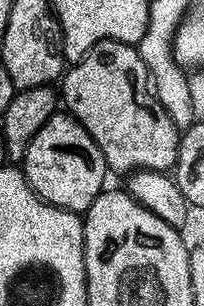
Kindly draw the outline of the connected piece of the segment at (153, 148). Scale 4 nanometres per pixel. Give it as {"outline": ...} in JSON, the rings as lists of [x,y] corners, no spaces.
{"outline":[[[101,40],[99,44],[93,44],[83,60],[71,63],[65,69],[60,81],[60,96],[65,111],[75,116],[80,126],[92,134],[96,146],[100,146],[100,154],[104,154],[107,169],[111,173],[129,174],[139,170],[169,173],[175,167],[180,130],[154,93],[150,72],[135,45],[122,44],[118,40]]]}

